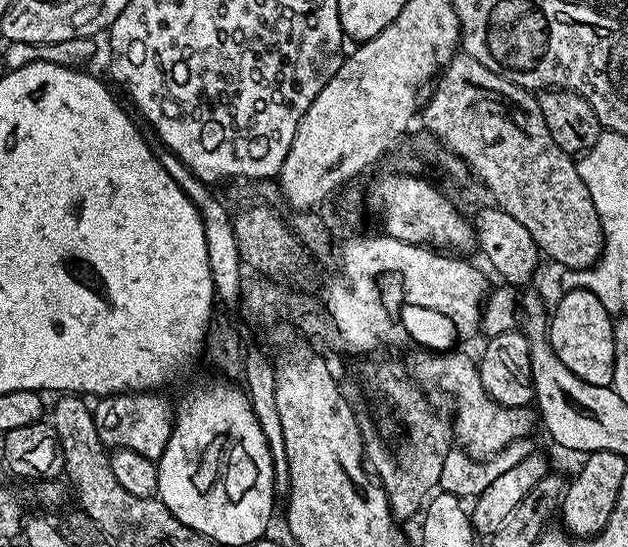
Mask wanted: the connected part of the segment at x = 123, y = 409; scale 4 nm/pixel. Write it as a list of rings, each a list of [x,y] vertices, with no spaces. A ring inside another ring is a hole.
[[[160,391],[121,392],[117,396],[103,396],[96,401],[93,417],[99,430],[99,438],[106,449],[126,448],[143,454],[143,458],[158,461],[167,446],[170,434],[173,433],[175,408]]]

